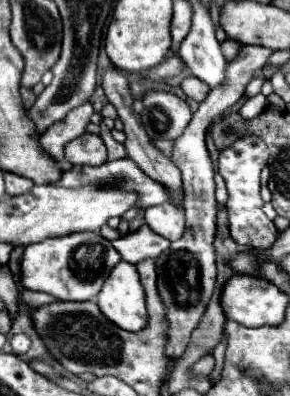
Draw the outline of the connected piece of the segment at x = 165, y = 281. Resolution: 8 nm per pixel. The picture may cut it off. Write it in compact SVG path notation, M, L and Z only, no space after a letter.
M182 236L172 242L166 252L156 258L156 286L160 300L166 308L168 332L166 332L166 356L170 360L178 360L182 350L186 350L190 342L192 330L198 326L200 318L206 312L210 302L214 284L216 284L216 264L214 264L214 236Z

